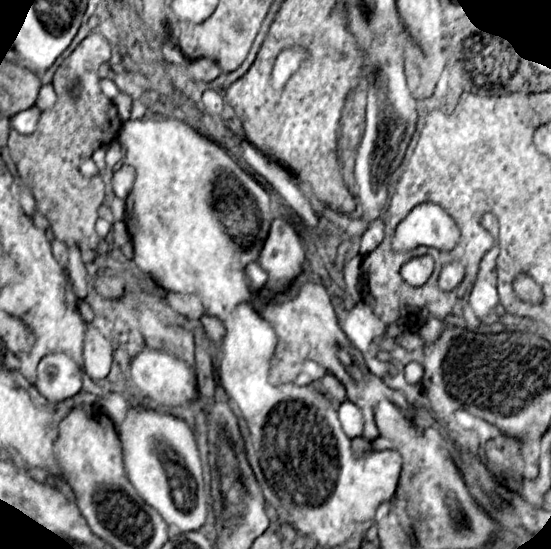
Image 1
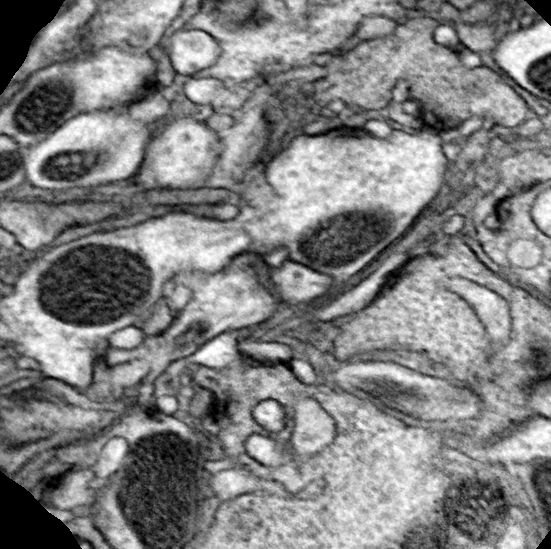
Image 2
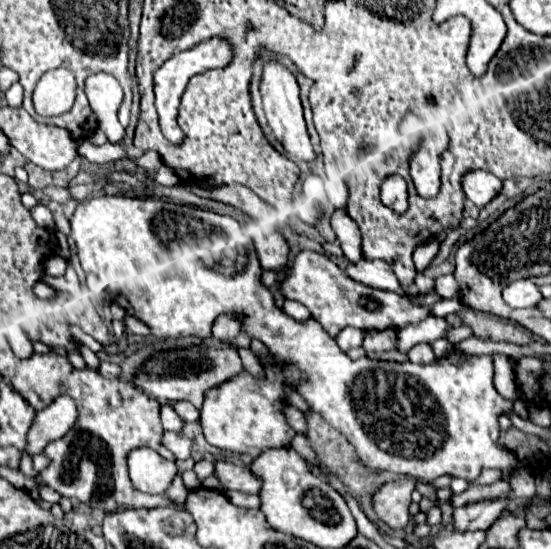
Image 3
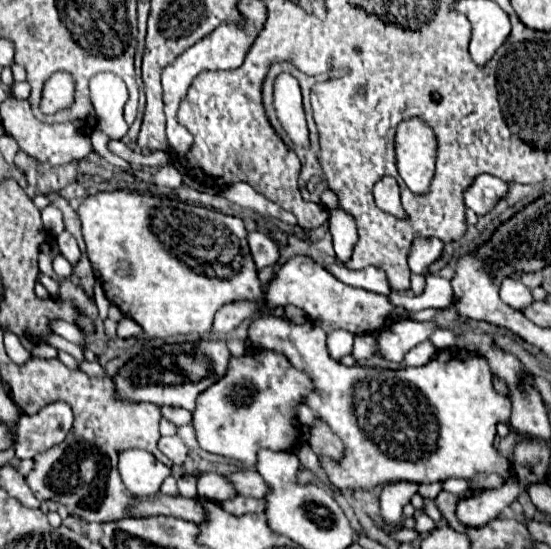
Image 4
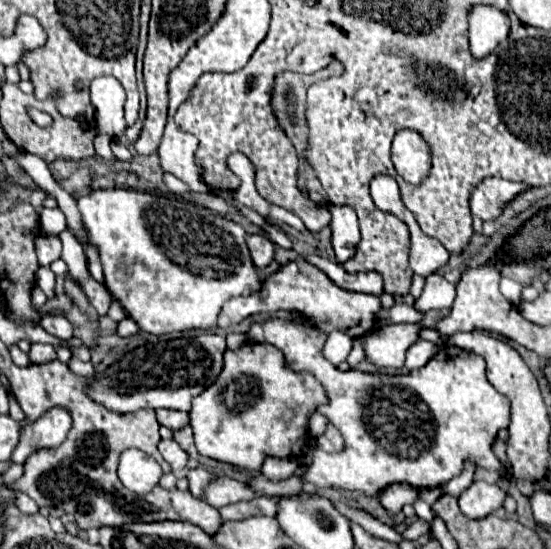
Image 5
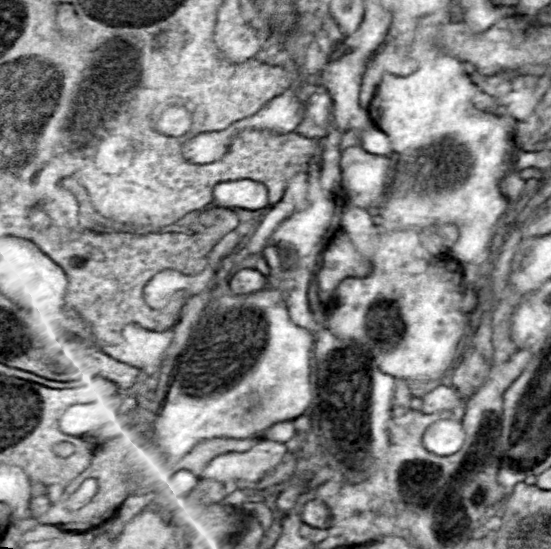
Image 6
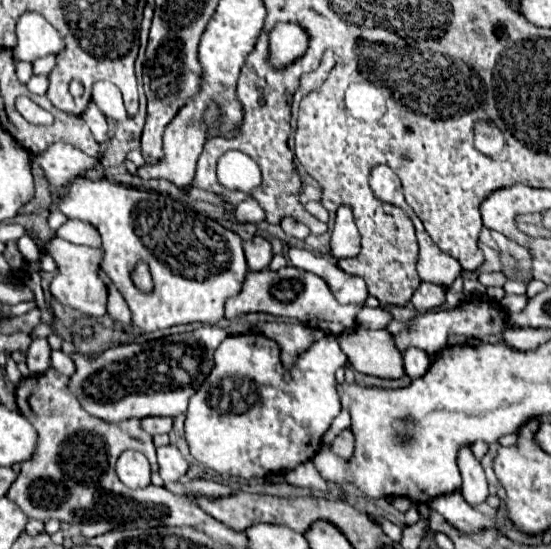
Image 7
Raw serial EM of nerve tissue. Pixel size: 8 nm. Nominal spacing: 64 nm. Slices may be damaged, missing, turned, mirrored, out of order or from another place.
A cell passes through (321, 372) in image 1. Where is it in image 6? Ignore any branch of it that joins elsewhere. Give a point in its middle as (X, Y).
(408, 314)

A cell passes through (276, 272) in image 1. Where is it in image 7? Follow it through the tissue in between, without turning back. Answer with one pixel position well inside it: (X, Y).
(259, 252)

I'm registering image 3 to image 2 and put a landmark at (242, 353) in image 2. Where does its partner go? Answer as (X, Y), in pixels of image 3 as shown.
(363, 252)

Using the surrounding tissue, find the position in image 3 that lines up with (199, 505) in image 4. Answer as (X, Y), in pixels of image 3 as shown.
(204, 503)

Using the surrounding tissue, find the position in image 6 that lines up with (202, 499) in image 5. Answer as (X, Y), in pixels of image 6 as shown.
(483, 376)

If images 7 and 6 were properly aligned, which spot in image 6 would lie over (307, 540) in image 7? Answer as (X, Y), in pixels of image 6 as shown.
(540, 278)

